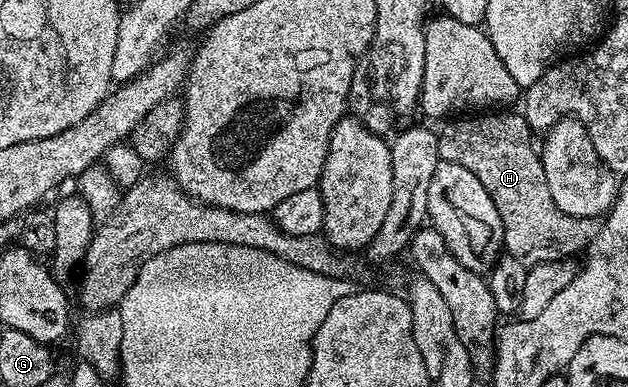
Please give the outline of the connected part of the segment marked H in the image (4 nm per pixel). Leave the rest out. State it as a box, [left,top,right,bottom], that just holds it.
[438,111,594,268]

